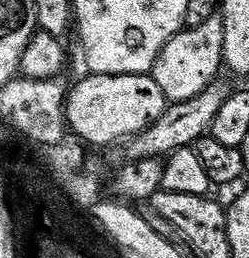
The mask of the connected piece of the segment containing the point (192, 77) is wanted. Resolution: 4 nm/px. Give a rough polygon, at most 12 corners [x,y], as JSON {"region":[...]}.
{"region":[[208,17],[165,45],[152,68],[165,102],[213,88],[224,19]]}

